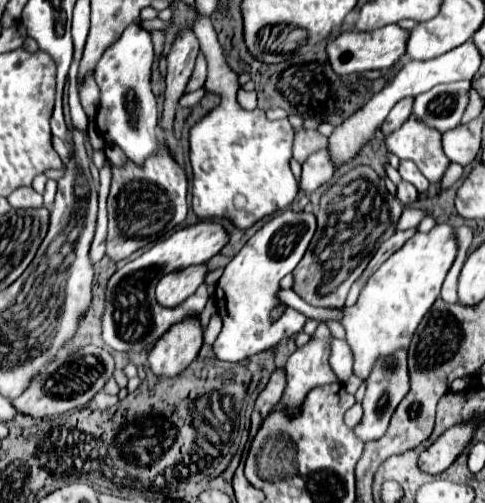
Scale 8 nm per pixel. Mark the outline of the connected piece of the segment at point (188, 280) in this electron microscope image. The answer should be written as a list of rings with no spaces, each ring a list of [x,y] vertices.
[[[206,264],[188,266],[188,268],[166,274],[156,286],[156,300],[166,308],[174,308],[182,304],[186,298],[190,298],[198,290],[198,286],[204,284],[206,274],[208,274]]]

